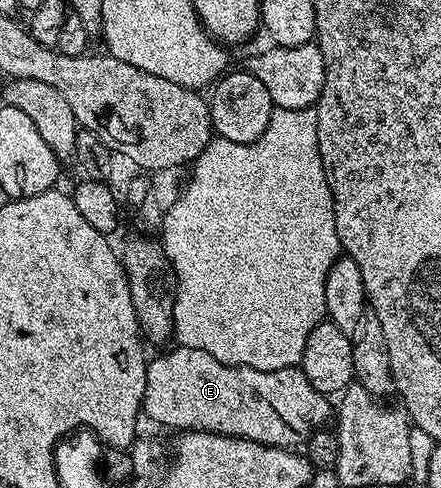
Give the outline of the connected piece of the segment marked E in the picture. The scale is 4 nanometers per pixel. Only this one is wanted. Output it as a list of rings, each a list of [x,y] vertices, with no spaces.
[[[175,345],[174,350],[167,352],[163,358],[151,357],[146,364],[146,383],[144,384],[144,400],[142,408],[145,417],[150,417],[152,421],[159,422],[162,426],[175,426],[175,431],[183,430],[206,430],[210,434],[224,434],[231,438],[247,438],[253,442],[259,442],[265,446],[280,446],[283,448],[294,448],[305,443],[306,439],[316,430],[323,429],[327,425],[326,422],[332,418],[332,402],[329,397],[320,392],[316,392],[316,388],[312,388],[312,384],[308,380],[308,376],[304,376],[304,372],[298,366],[289,366],[288,368],[280,368],[279,370],[257,370],[256,368],[248,368],[247,366],[225,366],[220,360],[216,360],[216,356],[208,356],[208,352],[204,352],[200,348],[188,348],[187,346]]]

